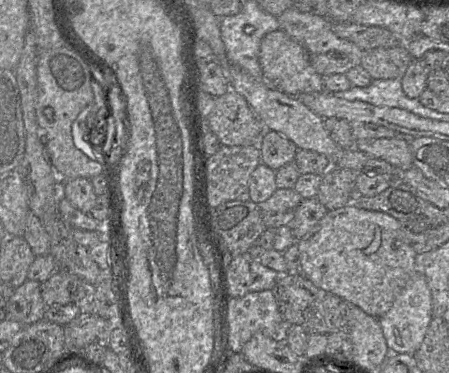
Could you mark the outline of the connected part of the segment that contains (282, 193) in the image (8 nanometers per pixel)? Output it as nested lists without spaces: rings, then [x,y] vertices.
[[[278,189],[259,209],[265,228],[288,226],[303,198],[294,189]]]

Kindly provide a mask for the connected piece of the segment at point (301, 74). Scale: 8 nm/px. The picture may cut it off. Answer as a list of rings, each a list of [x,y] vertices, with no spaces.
[[[281,29],[266,34],[261,40],[259,63],[263,79],[288,95],[298,96],[324,90],[322,76],[311,66],[306,49]]]

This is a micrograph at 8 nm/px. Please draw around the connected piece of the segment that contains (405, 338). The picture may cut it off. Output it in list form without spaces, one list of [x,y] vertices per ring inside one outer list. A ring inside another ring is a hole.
[[[419,269],[400,291],[391,308],[378,318],[389,350],[403,354],[414,354],[419,349],[431,320],[431,291],[425,276]]]

